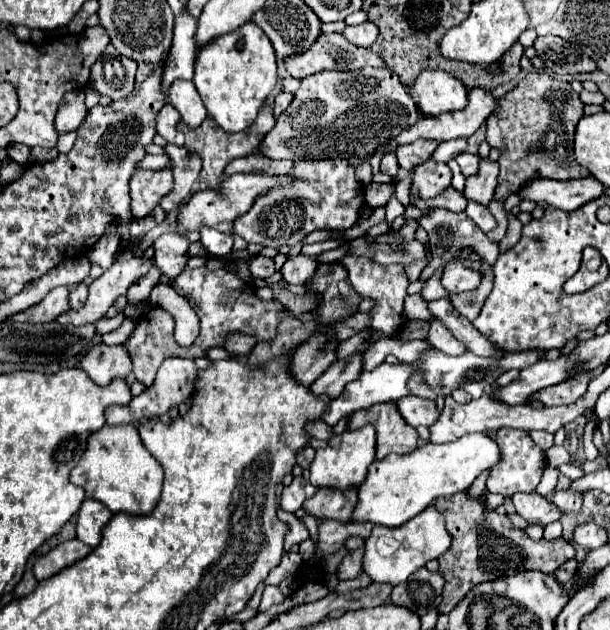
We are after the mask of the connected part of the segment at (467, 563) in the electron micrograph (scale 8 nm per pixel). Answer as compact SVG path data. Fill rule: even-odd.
M468 492L454 494L454 498L438 498L434 506L444 514L446 528L452 536L452 546L438 558L440 562L440 574L446 580L442 602L438 610L442 614L450 612L476 584L502 578L502 576L514 576L518 572L526 570L540 570L544 574L552 574L558 566L558 548L554 540L532 540L526 536L526 532L514 528L512 520L508 516L500 516L496 510L492 510L484 502L484 494L472 498Z

